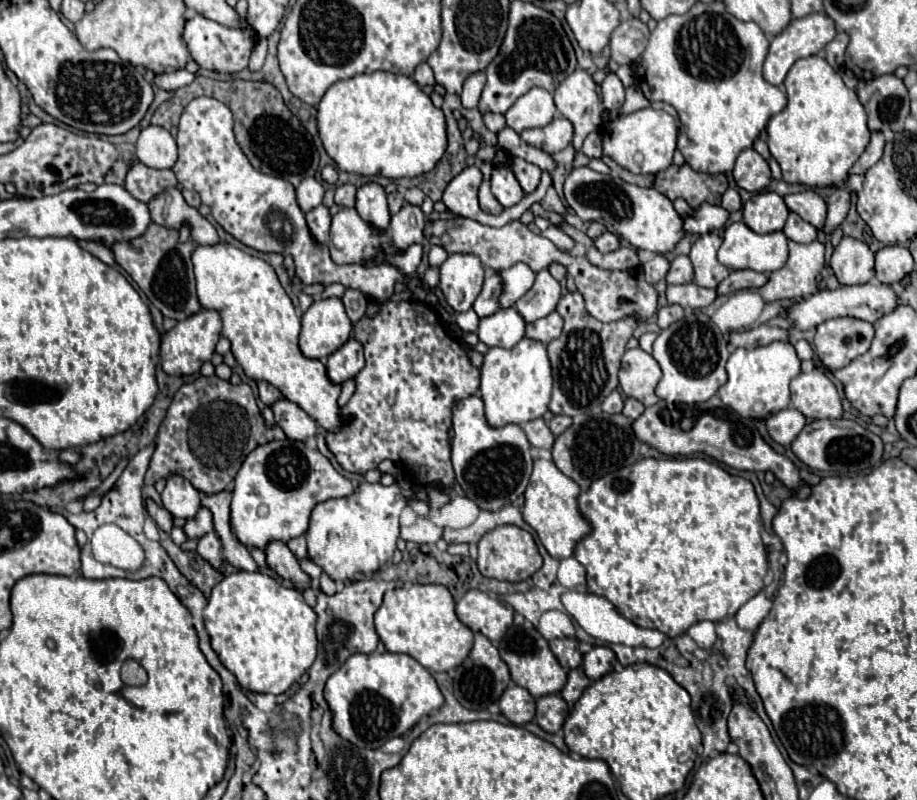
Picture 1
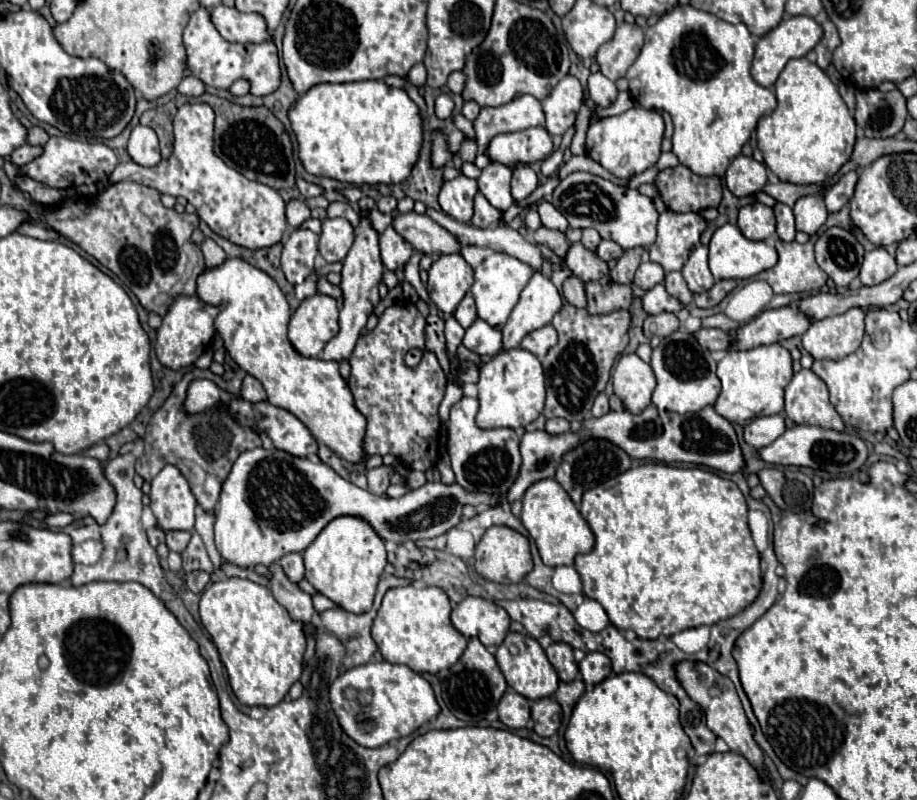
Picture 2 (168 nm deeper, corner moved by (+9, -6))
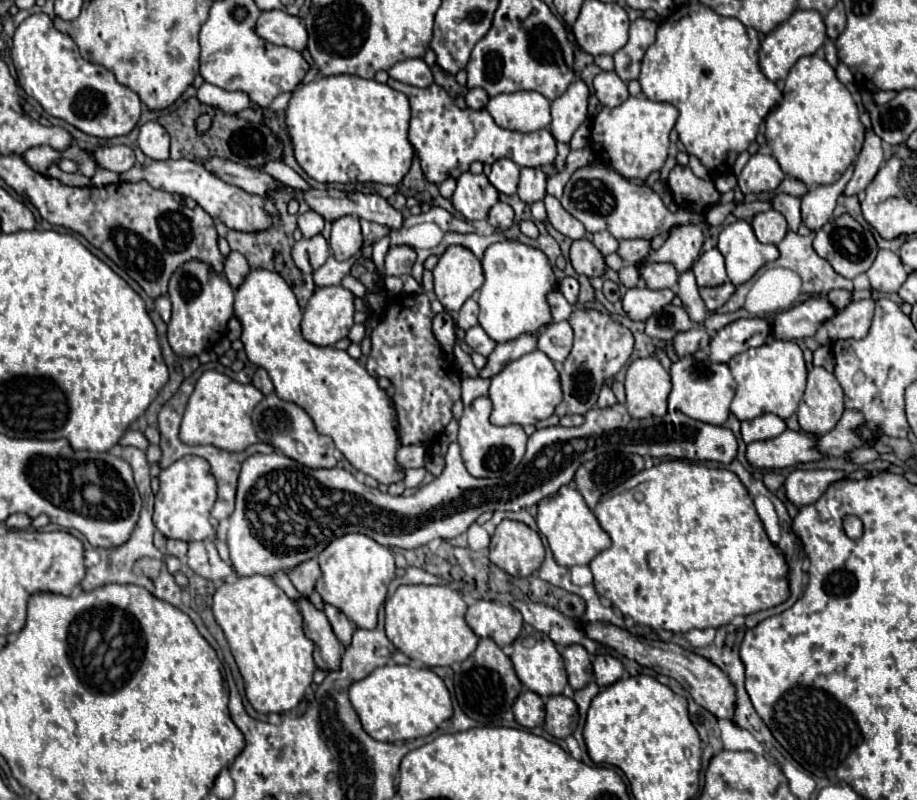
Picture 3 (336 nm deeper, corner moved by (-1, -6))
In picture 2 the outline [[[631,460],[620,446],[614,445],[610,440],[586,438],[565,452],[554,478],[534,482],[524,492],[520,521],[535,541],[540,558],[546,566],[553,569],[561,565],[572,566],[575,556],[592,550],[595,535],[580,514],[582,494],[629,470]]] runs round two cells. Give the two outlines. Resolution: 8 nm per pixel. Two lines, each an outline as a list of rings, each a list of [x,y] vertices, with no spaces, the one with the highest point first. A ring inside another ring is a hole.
[[[586,438],[585,441],[575,445],[572,450],[565,452],[559,466],[557,466],[554,480],[562,486],[562,489],[565,489],[573,503],[579,508],[582,502],[582,494],[586,490],[596,488],[599,484],[626,472],[632,466],[631,460],[632,458],[620,446],[614,445],[610,440]]]
[[[544,478],[541,481],[534,482],[529,489],[524,492],[522,496],[522,512],[520,521],[523,523],[524,528],[529,532],[529,536],[535,541],[537,550],[539,550],[540,558],[546,566],[555,568],[561,565],[574,565],[574,558],[578,554],[586,554],[590,552],[595,543],[595,535],[585,518],[581,516],[580,509],[573,503],[569,494],[558,485],[554,478]]]

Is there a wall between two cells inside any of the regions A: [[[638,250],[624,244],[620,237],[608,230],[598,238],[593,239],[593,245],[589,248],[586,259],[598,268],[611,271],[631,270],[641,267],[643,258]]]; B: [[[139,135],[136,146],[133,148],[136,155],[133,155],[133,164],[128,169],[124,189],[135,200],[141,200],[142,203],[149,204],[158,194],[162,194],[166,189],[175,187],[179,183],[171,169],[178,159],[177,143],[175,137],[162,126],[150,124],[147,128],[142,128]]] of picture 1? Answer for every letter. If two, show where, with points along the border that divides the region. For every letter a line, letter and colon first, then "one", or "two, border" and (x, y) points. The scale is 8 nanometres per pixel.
A: two, border (623, 243), (608, 252), (600, 251), (592, 245)
B: two, border (134, 158), (150, 167), (170, 169)

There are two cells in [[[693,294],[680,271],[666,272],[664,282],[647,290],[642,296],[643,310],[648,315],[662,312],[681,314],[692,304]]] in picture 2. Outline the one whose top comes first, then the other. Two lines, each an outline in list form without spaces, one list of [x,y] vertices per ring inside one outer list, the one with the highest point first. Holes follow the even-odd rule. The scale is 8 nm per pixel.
[[[680,271],[666,272],[664,282],[662,283],[667,289],[668,294],[681,300],[683,304],[692,304],[693,294],[689,287],[687,287],[687,282],[683,278]]]
[[[662,283],[646,291],[646,294],[642,296],[642,304],[643,310],[648,315],[662,314],[662,312],[679,315],[681,314],[679,310],[683,310],[683,312],[687,310],[687,305],[683,304],[678,298],[668,294]]]

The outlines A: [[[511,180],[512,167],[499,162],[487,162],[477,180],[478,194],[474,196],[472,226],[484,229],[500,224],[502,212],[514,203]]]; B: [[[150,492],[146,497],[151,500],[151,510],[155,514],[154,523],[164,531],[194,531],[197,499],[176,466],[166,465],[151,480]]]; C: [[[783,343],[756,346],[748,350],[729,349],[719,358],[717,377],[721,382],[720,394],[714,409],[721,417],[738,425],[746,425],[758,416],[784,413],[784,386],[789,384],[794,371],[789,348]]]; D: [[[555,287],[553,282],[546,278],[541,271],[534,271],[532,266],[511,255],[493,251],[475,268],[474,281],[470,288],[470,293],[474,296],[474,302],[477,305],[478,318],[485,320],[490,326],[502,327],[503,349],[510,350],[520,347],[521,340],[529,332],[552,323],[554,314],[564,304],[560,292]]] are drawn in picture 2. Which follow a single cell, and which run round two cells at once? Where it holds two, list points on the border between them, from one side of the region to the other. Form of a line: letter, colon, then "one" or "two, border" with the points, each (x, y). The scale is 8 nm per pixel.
A: two, border (478, 193), (489, 203), (501, 212)
B: one
C: one
D: two, border (534, 271), (520, 291), (519, 297), (503, 326)

